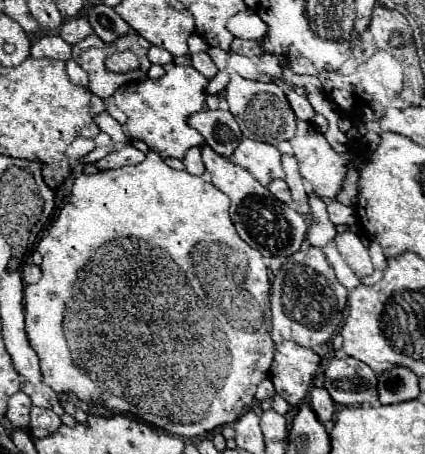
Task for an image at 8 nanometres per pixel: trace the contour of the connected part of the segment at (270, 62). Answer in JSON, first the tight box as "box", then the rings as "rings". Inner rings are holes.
{"box":[259,57,281,77],"rings":[[[261,57],[261,61],[259,61],[259,69],[261,69],[263,73],[269,73],[269,75],[279,77],[279,75],[281,75],[279,57]]]}

